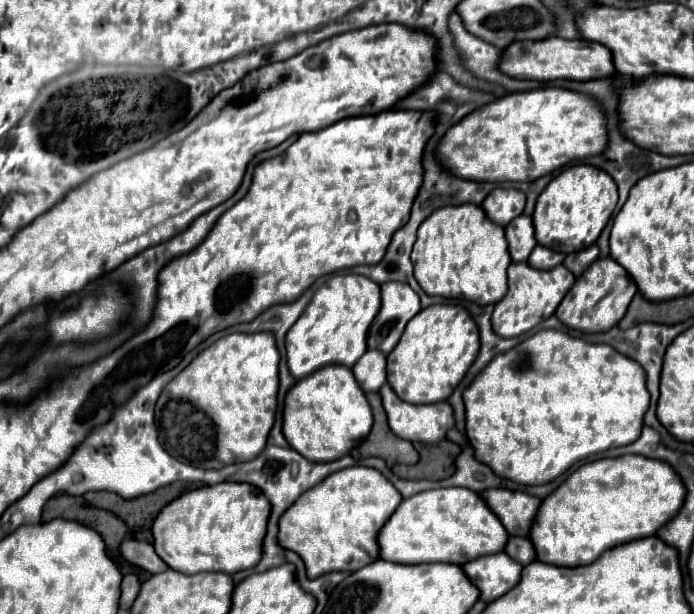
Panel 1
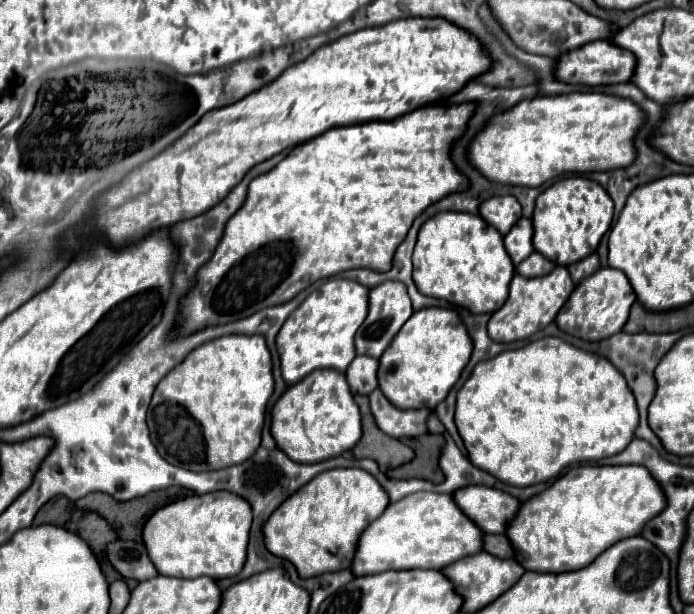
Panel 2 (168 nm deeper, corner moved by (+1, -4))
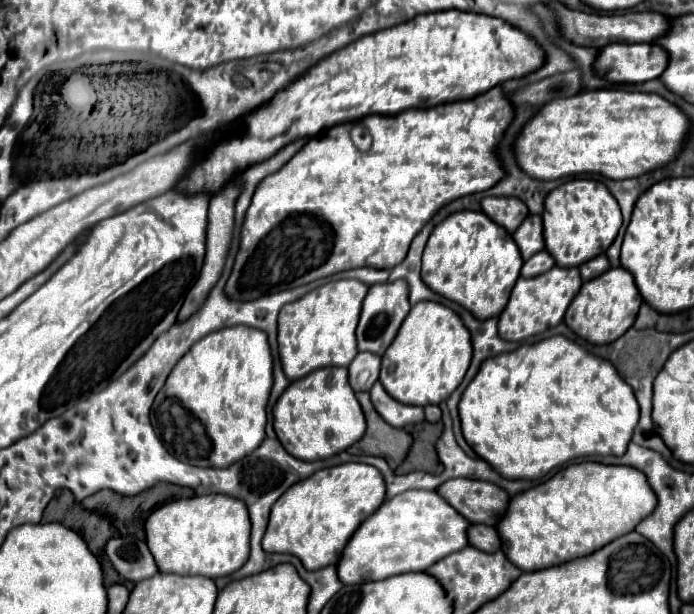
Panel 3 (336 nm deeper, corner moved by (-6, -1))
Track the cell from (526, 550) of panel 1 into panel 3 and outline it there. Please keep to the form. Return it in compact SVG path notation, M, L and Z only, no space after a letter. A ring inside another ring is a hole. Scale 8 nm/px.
M471 524L469 528L469 544L483 550L483 552L499 552L501 550L501 538L499 532L485 524Z

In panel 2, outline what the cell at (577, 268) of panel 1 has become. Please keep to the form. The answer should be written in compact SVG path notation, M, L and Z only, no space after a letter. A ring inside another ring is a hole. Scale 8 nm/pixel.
M592 253L586 259L582 259L582 261L578 261L578 263L574 263L574 265L568 267L574 283L580 283L582 279L586 279L592 273L596 273L598 269L600 269L600 261L598 261L598 255L596 253Z

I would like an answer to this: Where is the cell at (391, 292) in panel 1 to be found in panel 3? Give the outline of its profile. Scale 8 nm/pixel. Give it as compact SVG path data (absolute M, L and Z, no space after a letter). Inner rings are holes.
M395 280L395 282L383 282L383 284L373 284L367 292L367 298L363 300L363 310L361 310L361 320L357 326L357 346L361 352L373 352L373 354L383 354L387 346L393 342L397 336L397 330L401 322L407 318L411 310L409 304L409 284L405 280Z

